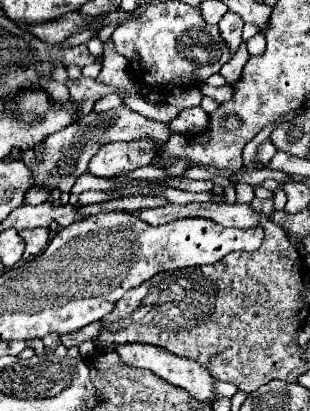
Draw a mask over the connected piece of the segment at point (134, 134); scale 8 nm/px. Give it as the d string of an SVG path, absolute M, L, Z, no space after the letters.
M129 107L109 109L109 111L91 111L81 117L81 123L73 123L73 127L67 127L65 131L59 131L57 135L49 135L43 143L43 153L35 155L35 151L27 151L23 155L23 163L31 171L33 185L47 187L49 191L61 191L71 193L71 187L75 185L77 177L81 177L87 171L87 165L91 157L99 151L101 145L113 143L113 141L139 141L139 139L151 139L157 149L161 151L169 137L173 135L173 129L167 123L159 123L153 119L147 119Z

